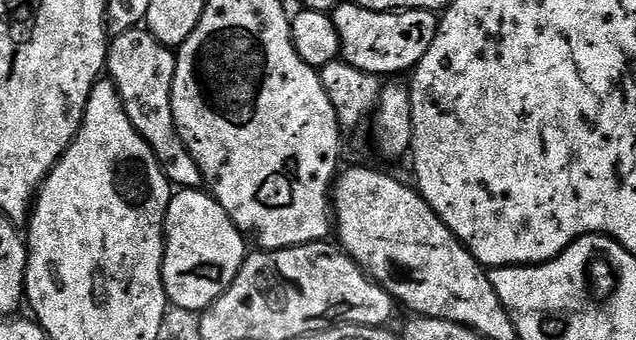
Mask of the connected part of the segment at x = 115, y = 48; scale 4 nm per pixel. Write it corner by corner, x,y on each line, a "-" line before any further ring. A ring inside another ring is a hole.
145,29
115,35
109,40
106,48
109,82
118,90
118,96
122,98
122,104
132,125
152,149
160,169
175,188
198,189
204,183
202,171
196,165
192,153
188,153
176,129
172,113
172,85
177,64
175,52
163,45
151,31

